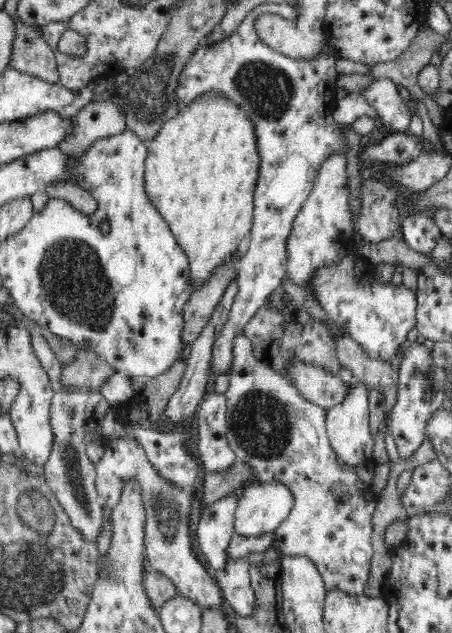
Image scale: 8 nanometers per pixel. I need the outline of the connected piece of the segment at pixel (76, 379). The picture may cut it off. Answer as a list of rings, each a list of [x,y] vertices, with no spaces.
[[[78,349],[74,361],[63,366],[59,382],[63,389],[96,389],[115,372],[91,351]]]

